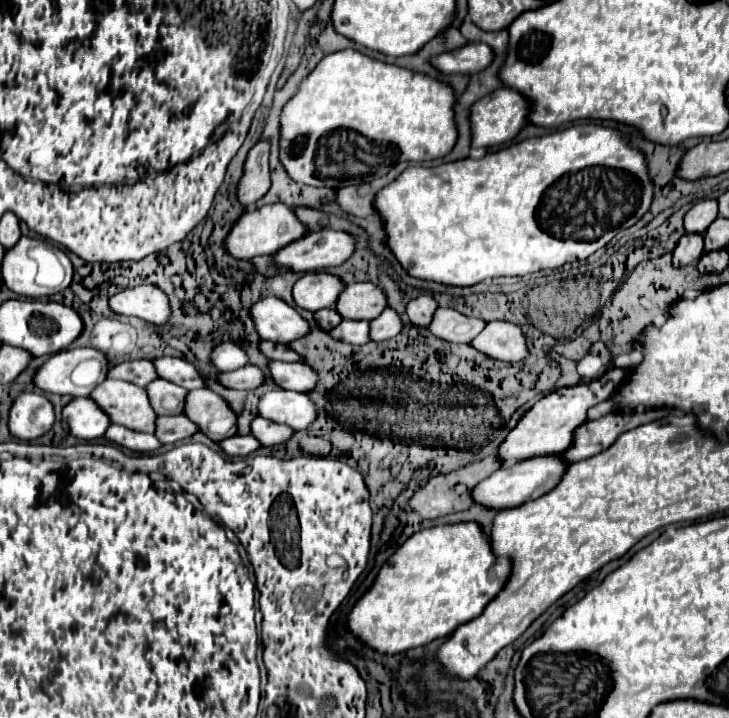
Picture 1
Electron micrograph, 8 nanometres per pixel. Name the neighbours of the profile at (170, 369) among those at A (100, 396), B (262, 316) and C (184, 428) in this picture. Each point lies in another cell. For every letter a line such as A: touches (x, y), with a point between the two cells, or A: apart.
A: apart
B: apart
C: apart

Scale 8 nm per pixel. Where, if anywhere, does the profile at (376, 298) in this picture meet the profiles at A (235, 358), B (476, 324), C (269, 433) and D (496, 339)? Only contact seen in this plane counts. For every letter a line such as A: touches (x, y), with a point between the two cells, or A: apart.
A: apart
B: apart
C: apart
D: apart

